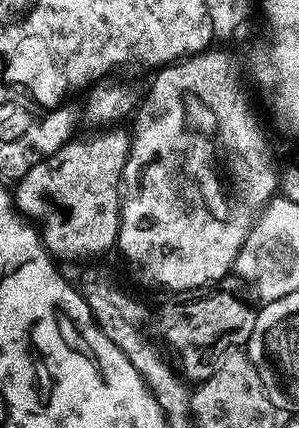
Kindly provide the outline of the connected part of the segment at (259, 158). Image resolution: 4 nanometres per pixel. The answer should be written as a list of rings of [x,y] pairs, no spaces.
[[[207,48],[200,54],[192,54],[188,58],[183,58],[181,62],[171,62],[169,66],[163,66],[157,71],[158,74],[154,78],[154,83],[150,86],[150,91],[144,94],[144,97],[139,101],[136,107],[136,113],[133,115],[132,123],[134,122],[134,130],[132,129],[132,137],[130,140],[130,155],[126,158],[126,166],[122,169],[122,180],[121,185],[124,187],[125,197],[121,199],[120,202],[120,213],[118,216],[118,240],[116,243],[117,249],[120,251],[122,249],[122,254],[131,262],[132,265],[138,266],[138,270],[151,282],[154,286],[167,286],[170,290],[194,290],[190,292],[198,292],[203,288],[213,287],[215,284],[213,282],[218,282],[227,273],[228,275],[233,271],[234,261],[236,256],[240,252],[240,248],[244,244],[244,240],[248,236],[248,232],[252,227],[254,227],[254,219],[258,217],[263,206],[270,201],[271,198],[275,197],[276,191],[274,190],[280,183],[279,171],[275,168],[274,171],[274,158],[270,155],[270,146],[266,143],[266,134],[264,131],[258,127],[258,122],[254,119],[254,114],[250,111],[250,106],[246,103],[246,96],[242,92],[242,86],[238,83],[238,74],[234,71],[234,62],[225,54],[222,50],[214,50],[215,48]]]

